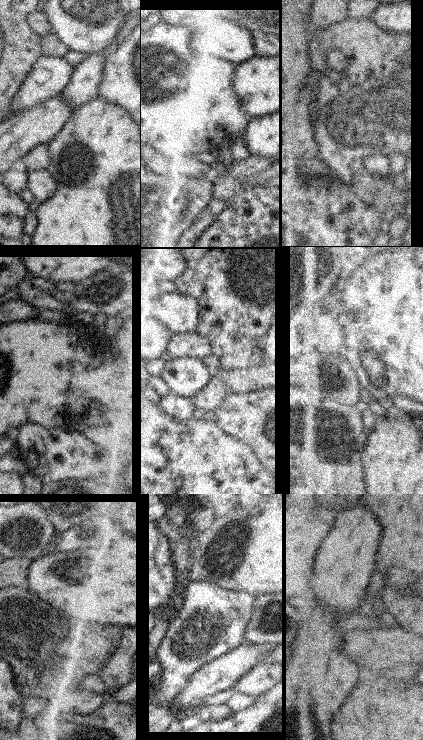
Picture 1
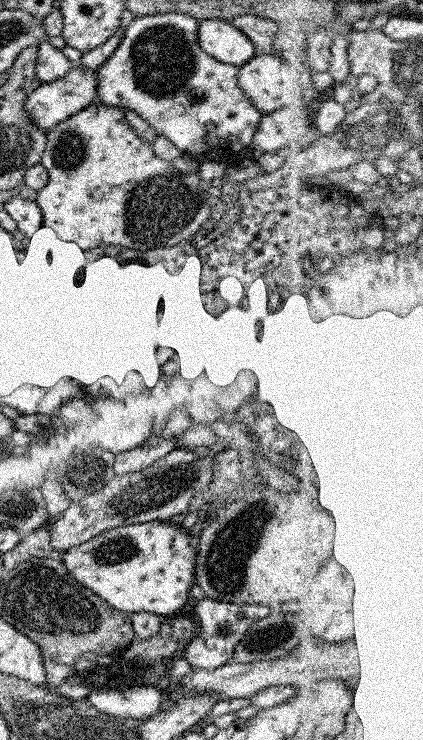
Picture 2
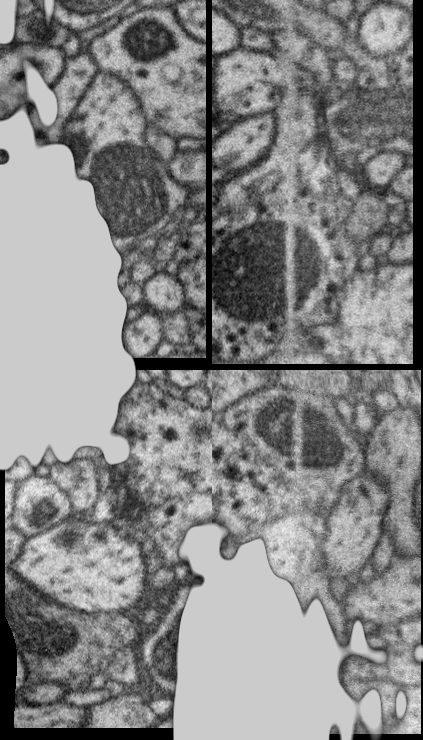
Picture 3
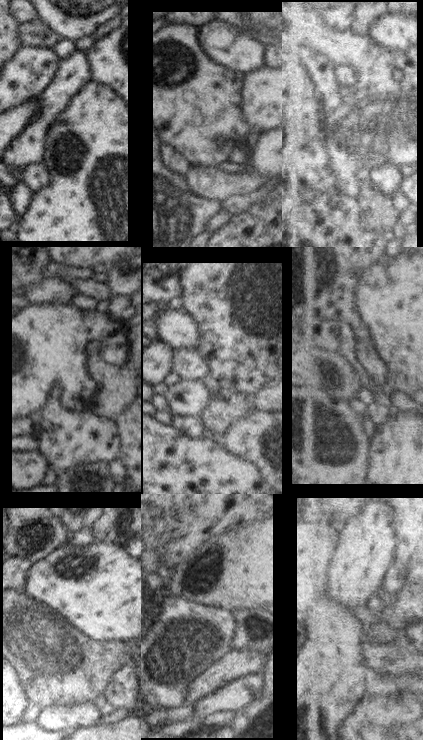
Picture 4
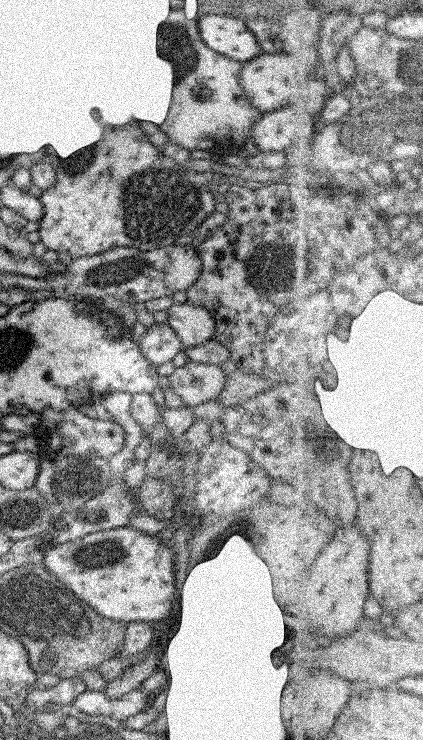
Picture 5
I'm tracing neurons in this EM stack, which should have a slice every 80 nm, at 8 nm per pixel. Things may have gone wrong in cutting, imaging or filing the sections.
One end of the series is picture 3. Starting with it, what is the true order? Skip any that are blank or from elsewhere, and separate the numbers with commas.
3, 4, 1, 5, 2

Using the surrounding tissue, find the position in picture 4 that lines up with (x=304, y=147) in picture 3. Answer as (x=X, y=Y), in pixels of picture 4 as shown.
(x=308, y=155)

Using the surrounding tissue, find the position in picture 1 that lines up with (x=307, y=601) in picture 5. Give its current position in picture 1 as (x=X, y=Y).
(x=312, y=592)

